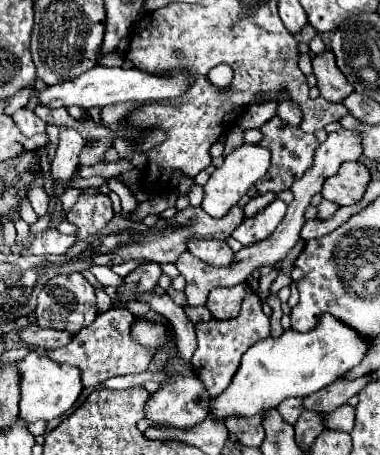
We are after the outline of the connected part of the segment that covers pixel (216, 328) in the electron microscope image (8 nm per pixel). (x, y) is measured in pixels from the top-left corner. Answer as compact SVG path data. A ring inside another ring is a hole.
M248 292L248 296L244 296L242 310L240 310L238 318L210 320L204 324L196 324L198 348L190 362L212 398L216 398L218 392L224 392L228 388L228 384L232 382L232 376L236 374L236 370L240 366L242 354L252 344L256 344L258 340L264 340L266 336L270 336L270 318L262 312L262 302L256 292Z

